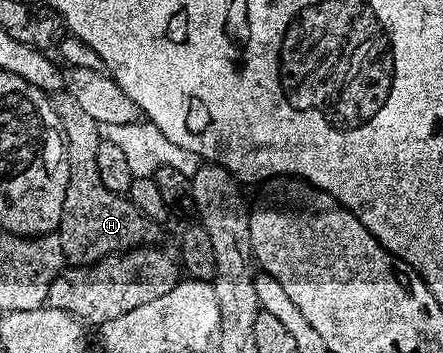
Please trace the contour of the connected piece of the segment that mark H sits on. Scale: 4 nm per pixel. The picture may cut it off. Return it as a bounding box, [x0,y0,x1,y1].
[53,92,152,266]

